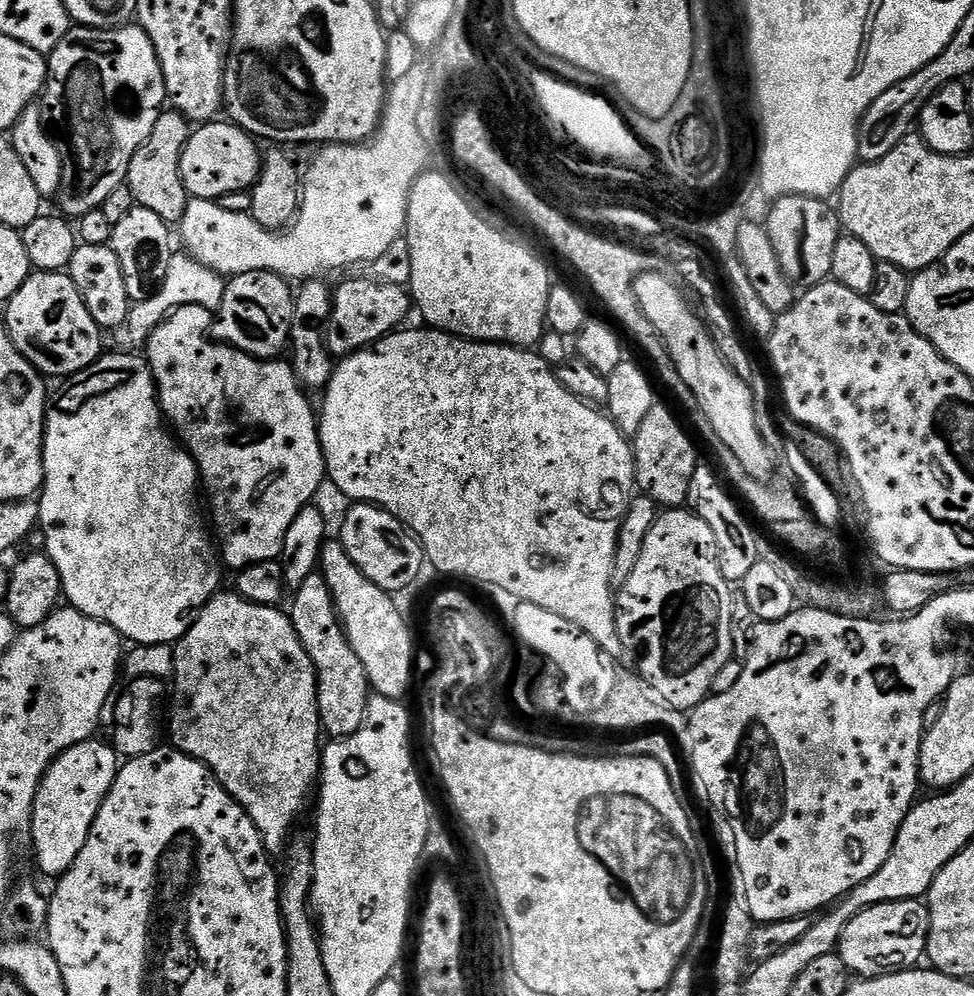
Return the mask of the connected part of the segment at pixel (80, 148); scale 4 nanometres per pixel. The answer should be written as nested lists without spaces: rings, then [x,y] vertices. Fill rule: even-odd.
[[[73,26],[69,28],[66,38],[62,38],[62,42],[58,42],[56,49],[47,57],[47,61],[49,81],[44,85],[42,93],[42,111],[44,126],[48,130],[48,135],[52,137],[52,141],[58,146],[58,154],[62,154],[64,169],[62,170],[62,182],[60,183],[60,195],[58,197],[61,208],[59,208],[59,211],[65,217],[79,218],[90,214],[95,208],[103,208],[106,198],[110,198],[110,194],[114,194],[114,190],[118,190],[118,186],[126,183],[128,171],[130,170],[130,158],[138,150],[138,146],[142,146],[142,142],[146,142],[146,138],[150,138],[150,130],[154,130],[154,122],[158,122],[161,109],[165,107],[164,75],[160,69],[160,63],[150,38],[139,26],[125,26],[123,28]]]

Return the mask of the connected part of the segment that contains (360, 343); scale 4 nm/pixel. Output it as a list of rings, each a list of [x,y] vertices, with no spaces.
[[[377,278],[344,280],[335,285],[332,294],[332,313],[324,326],[324,340],[333,357],[351,356],[376,343],[389,332],[397,331],[413,311],[412,297],[407,287],[387,284]]]

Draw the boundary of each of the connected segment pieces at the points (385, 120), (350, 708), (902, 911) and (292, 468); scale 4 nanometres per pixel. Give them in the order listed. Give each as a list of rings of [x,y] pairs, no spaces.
[[[418,66],[410,70],[406,78],[391,81],[386,92],[384,115],[371,138],[359,144],[330,144],[317,151],[320,153],[313,158],[308,172],[306,168],[303,173],[300,210],[287,230],[271,232],[269,228],[258,226],[248,212],[231,212],[217,201],[192,198],[178,225],[178,240],[184,243],[183,251],[225,278],[247,272],[273,272],[289,282],[311,280],[324,274],[320,272],[340,268],[343,264],[367,265],[373,262],[385,254],[396,239],[405,235],[410,190],[416,179],[423,176],[429,167],[430,146],[418,134],[417,127],[417,113],[428,100],[428,88],[429,69]]]
[[[313,574],[302,582],[302,586],[295,589],[290,607],[292,625],[310,658],[310,662],[316,671],[316,689],[318,690],[318,706],[320,707],[320,723],[325,733],[329,732],[329,737],[343,738],[352,736],[360,727],[364,725],[364,719],[368,713],[368,702],[370,699],[370,685],[368,675],[358,662],[358,654],[350,646],[350,642],[344,636],[344,625],[340,616],[336,612],[336,604],[332,600],[330,586],[326,586],[326,578],[322,574]]]
[[[899,900],[898,902],[886,902],[878,906],[864,908],[862,914],[858,914],[842,930],[838,955],[842,962],[846,962],[849,973],[860,978],[874,976],[889,976],[891,972],[906,972],[915,969],[925,959],[928,950],[928,906],[920,900]]]
[[[182,306],[175,308],[173,312],[165,316],[164,321],[150,334],[146,345],[146,359],[152,376],[156,379],[156,398],[160,402],[160,411],[164,413],[165,421],[170,425],[171,431],[178,437],[179,443],[187,448],[188,453],[194,458],[196,471],[200,473],[202,488],[208,491],[212,499],[212,520],[216,523],[214,536],[218,541],[218,552],[223,563],[232,567],[232,570],[249,568],[251,564],[266,562],[279,557],[286,530],[290,530],[290,522],[298,518],[303,508],[309,507],[320,488],[320,483],[325,483],[326,469],[324,466],[324,451],[320,445],[320,429],[318,427],[318,416],[312,412],[312,404],[307,400],[305,389],[296,378],[296,372],[291,363],[280,358],[261,358],[251,356],[242,350],[233,348],[231,344],[221,344],[210,338],[210,329],[214,323],[214,316],[211,311],[202,306]]]

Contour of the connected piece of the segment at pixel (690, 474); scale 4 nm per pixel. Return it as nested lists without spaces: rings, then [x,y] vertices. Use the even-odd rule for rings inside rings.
[[[657,404],[646,414],[642,426],[634,437],[636,453],[636,488],[643,495],[665,509],[678,508],[688,503],[690,478],[694,478],[694,470],[698,463],[696,448],[690,437],[684,433],[682,425],[676,421],[676,416],[664,405]]]

